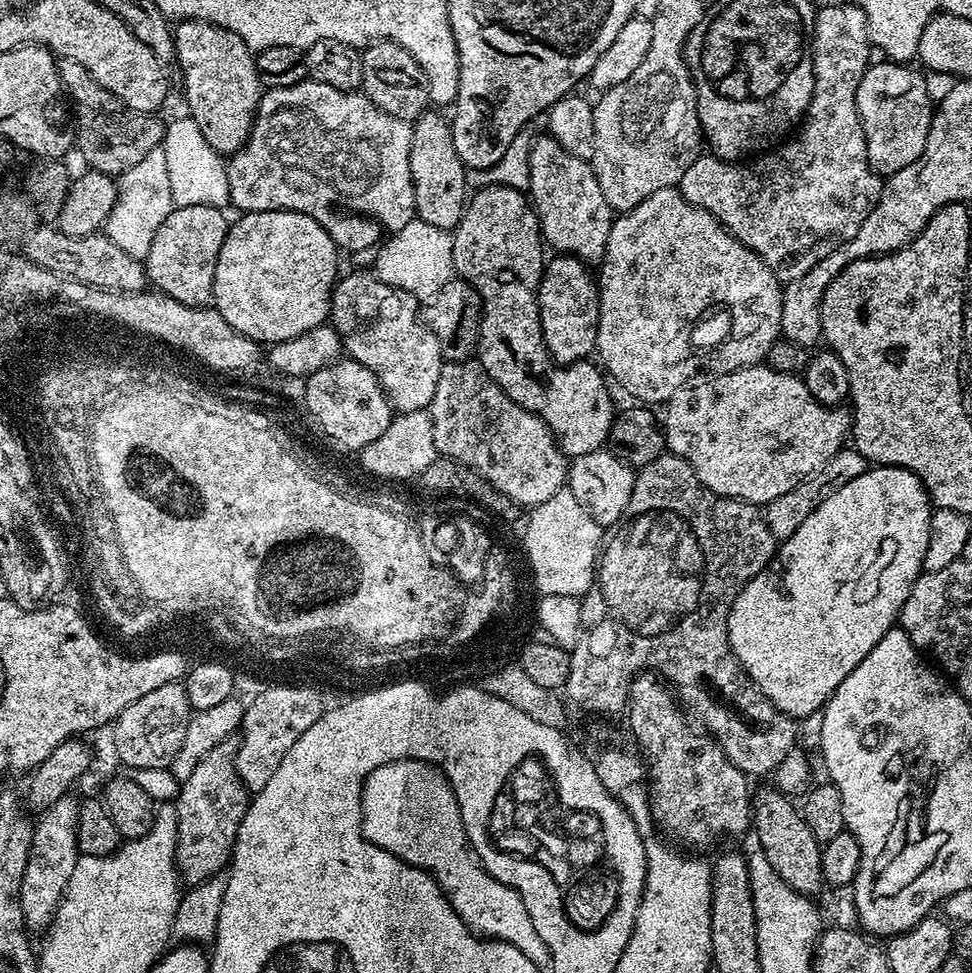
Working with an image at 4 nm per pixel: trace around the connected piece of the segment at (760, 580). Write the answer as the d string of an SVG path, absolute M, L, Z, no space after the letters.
M872 466L868 471L858 474L858 478L846 482L838 490L831 492L824 501L813 510L810 518L794 530L775 549L776 561L765 567L755 578L740 589L732 597L732 620L728 630L728 650L736 657L740 667L743 668L745 677L758 689L765 698L772 703L779 712L785 712L787 716L801 718L800 716L815 717L823 709L824 705L838 690L842 678L858 666L862 660L878 644L882 634L886 634L897 623L900 610L903 608L906 598L912 589L912 583L920 575L924 566L926 554L926 542L928 541L928 527L934 508L928 499L928 493L924 491L924 484L910 470L894 468L891 466Z

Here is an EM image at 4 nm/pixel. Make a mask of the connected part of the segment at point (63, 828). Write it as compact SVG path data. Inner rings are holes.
M67 794L54 802L51 807L35 821L31 848L28 851L26 868L19 888L19 904L25 929L45 931L51 924L56 913L56 908L64 896L65 886L68 885L74 866L77 865L79 852L77 850L77 816L80 813L79 799Z

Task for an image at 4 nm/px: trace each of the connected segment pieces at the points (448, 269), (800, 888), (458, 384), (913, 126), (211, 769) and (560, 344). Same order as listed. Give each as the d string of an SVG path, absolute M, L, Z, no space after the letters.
M413 218L402 230L391 233L375 249L376 272L375 279L386 286L397 288L399 292L409 292L417 301L427 301L442 286L453 279L452 267L452 237L445 229L435 228L426 222Z
M767 784L758 792L756 790L750 812L752 831L757 834L762 853L778 876L795 892L815 896L824 886L820 866L821 845L807 821L798 813L797 807L795 810L791 804L789 797L771 785Z
M448 362L440 369L434 396L430 405L432 447L441 457L472 469L494 490L498 490L517 506L531 510L537 504L554 498L568 482L569 457L556 444L556 437L532 412L513 404L512 400L479 367L468 362Z
M881 61L871 63L864 72L855 102L871 168L881 176L889 176L921 156L929 138L935 109L926 80L918 71L902 62Z
M230 735L222 742L218 742L218 746L214 746L214 750L210 750L210 754L206 754L206 758L202 758L202 762L198 762L198 766L194 766L194 774L190 774L190 778L186 778L179 785L180 793L177 794L176 801L174 801L176 867L178 875L185 885L195 886L204 880L209 880L211 876L217 875L229 863L232 846L235 844L238 834L238 826L246 814L250 799L248 789L241 783L240 776L236 772L237 747L238 740L235 735Z
M556 254L545 263L544 272L540 276L540 284L536 288L536 309L538 310L538 318L540 319L540 333L544 339L544 350L549 357L552 356L556 359L555 363L560 366L567 366L569 364L575 364L577 362L584 362L589 359L596 351L596 334L598 332L598 314L600 313L600 289L597 281L590 273L589 265L579 261L575 256L565 256L563 254Z

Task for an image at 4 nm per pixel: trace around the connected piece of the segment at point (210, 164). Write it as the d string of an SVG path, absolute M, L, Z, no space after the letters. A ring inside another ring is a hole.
M182 116L174 123L169 123L161 148L166 157L168 186L171 188L175 207L207 205L210 208L223 209L229 205L229 176L225 159L205 142L201 128L191 117Z

